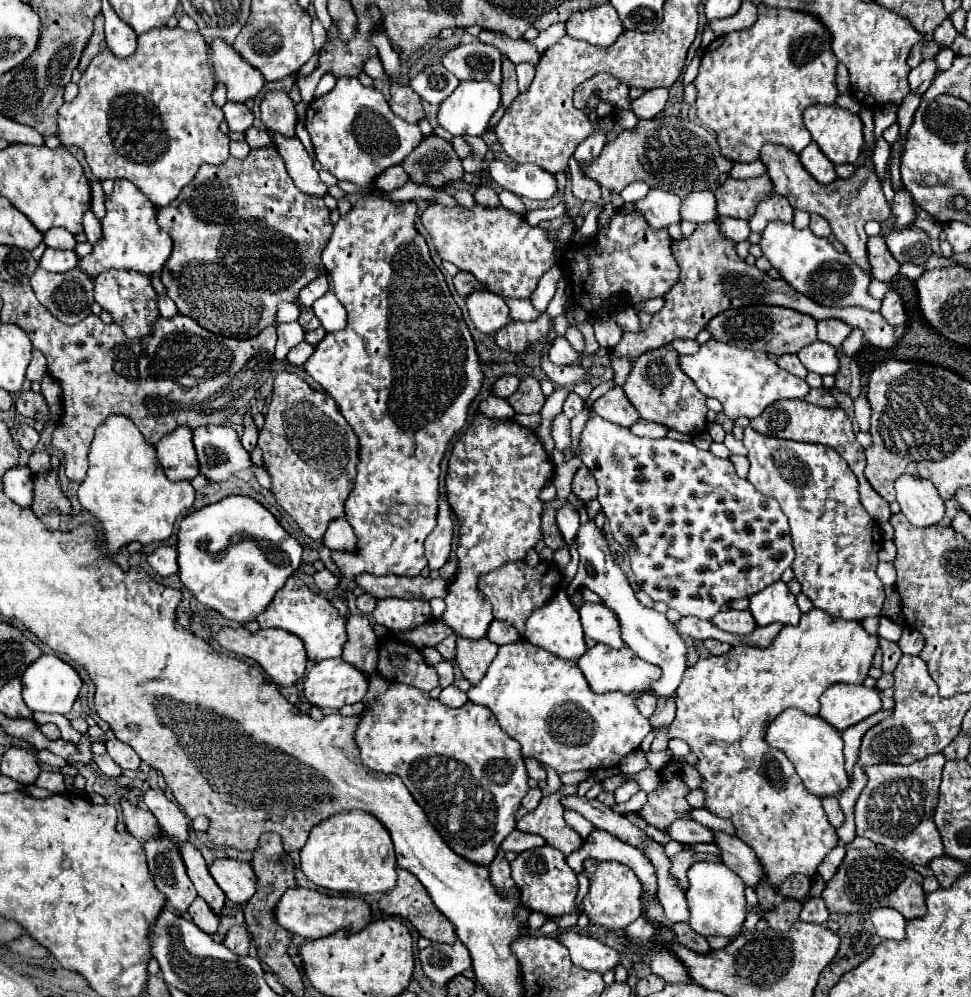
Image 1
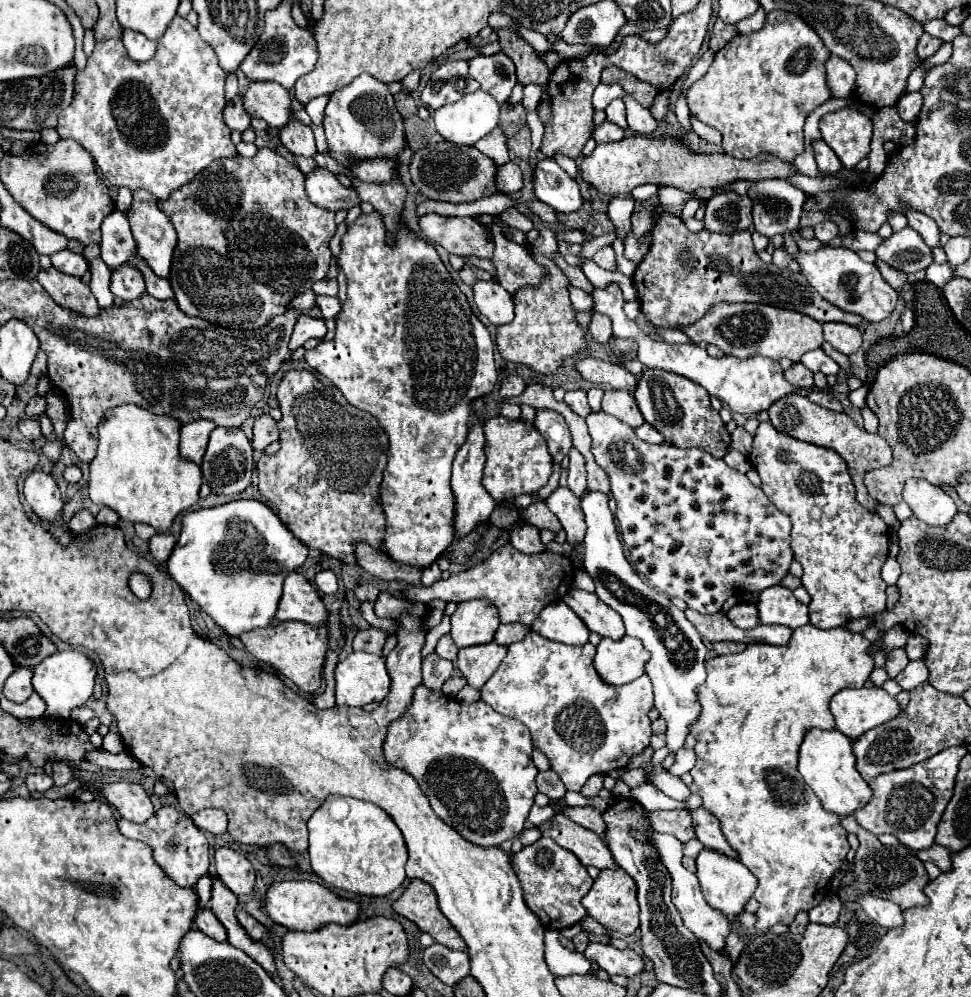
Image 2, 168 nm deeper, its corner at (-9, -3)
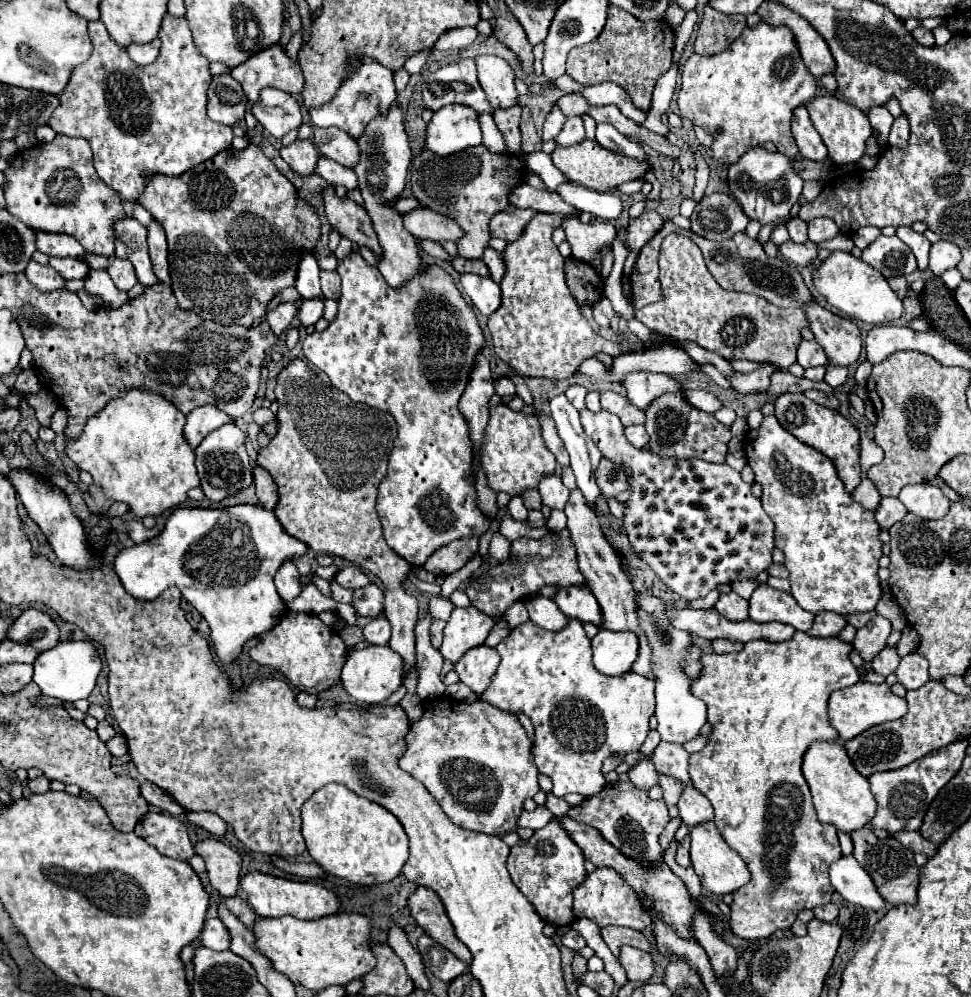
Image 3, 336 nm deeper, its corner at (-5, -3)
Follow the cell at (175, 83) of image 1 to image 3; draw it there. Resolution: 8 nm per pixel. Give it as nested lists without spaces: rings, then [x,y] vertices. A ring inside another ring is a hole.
[[[170,14],[162,18],[162,26],[158,32],[158,38],[162,40],[162,50],[158,60],[150,66],[136,66],[128,58],[126,48],[120,48],[116,42],[110,40],[100,20],[88,22],[88,32],[94,44],[94,52],[88,64],[80,64],[80,68],[76,68],[76,72],[72,74],[72,80],[68,82],[64,96],[60,96],[60,106],[52,112],[48,124],[58,134],[82,136],[92,144],[94,168],[98,176],[104,180],[104,184],[108,184],[114,192],[134,202],[144,190],[144,170],[150,170],[154,174],[180,176],[192,166],[198,166],[200,162],[232,146],[232,128],[216,124],[204,112],[208,100],[206,90],[212,74],[208,68],[208,60],[200,56],[194,44],[186,18],[176,18]]]

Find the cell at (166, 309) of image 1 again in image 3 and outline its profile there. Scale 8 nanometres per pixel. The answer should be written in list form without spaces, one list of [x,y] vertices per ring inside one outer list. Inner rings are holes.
[[[124,218],[116,224],[116,256],[126,258],[134,264],[136,276],[144,286],[156,284],[156,276],[152,272],[152,262],[148,256],[146,244],[146,226],[142,226],[134,218]]]

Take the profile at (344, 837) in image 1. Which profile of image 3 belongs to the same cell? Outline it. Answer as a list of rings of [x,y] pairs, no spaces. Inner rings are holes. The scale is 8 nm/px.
[[[342,784],[322,786],[304,802],[302,834],[310,856],[324,872],[360,886],[396,878],[408,860],[408,836],[398,818],[384,806],[354,794]]]

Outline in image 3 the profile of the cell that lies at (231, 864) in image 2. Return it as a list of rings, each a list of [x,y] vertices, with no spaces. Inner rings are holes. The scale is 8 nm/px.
[[[206,838],[194,844],[196,854],[206,862],[206,874],[210,886],[224,898],[236,896],[240,886],[240,856],[216,838]]]

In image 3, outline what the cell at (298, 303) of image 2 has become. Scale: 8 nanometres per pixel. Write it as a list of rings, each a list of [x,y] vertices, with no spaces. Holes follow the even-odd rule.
[[[284,302],[284,304],[278,304],[278,308],[270,310],[266,314],[266,322],[268,322],[272,334],[280,336],[282,332],[286,332],[286,328],[290,326],[294,314],[296,314],[296,304],[294,302]]]

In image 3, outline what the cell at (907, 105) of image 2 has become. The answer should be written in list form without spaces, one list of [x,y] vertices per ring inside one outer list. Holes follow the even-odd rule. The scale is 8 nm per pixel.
[[[900,116],[894,120],[890,136],[888,136],[888,144],[894,148],[906,148],[908,146],[908,138],[910,138],[910,124],[906,120],[906,116]]]

